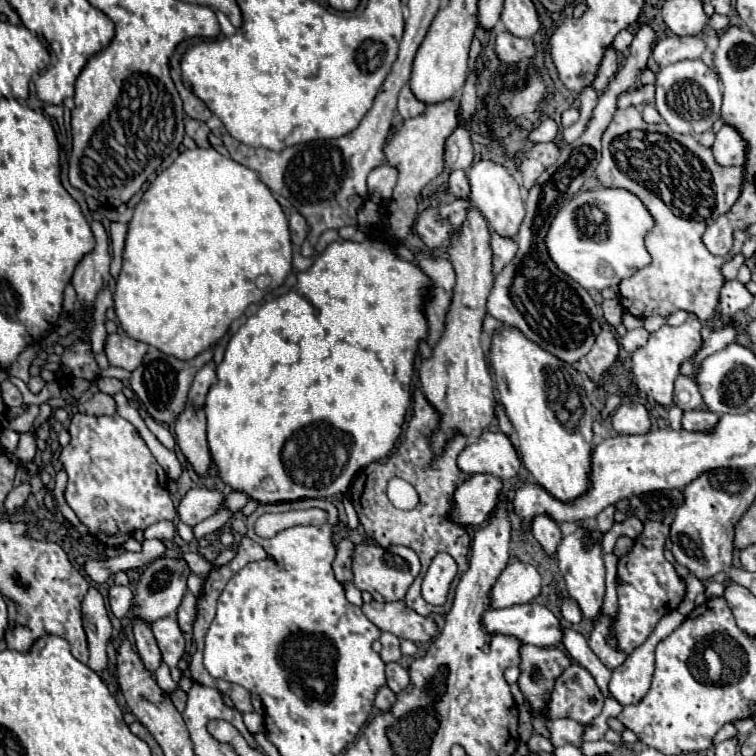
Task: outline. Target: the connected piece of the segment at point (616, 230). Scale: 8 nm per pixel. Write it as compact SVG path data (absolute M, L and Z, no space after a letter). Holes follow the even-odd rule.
M600 187L578 193L566 207L556 213L546 235L546 247L558 269L578 281L584 289L602 291L610 285L618 285L622 279L634 275L638 269L648 267L652 263L652 257L644 245L644 237L652 227L654 217L634 193L618 187ZM586 203L596 205L600 211L606 213L606 239L592 239L578 227L576 211Z

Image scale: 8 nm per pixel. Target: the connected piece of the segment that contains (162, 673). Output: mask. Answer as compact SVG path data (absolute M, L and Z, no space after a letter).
M162 663L162 667L156 671L156 681L158 681L158 685L166 691L166 693L172 693L178 685L172 681L172 677L170 677L170 669Z

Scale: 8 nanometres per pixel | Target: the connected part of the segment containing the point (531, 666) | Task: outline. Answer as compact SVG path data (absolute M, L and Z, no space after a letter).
M528 643L520 645L520 679L518 679L518 685L520 685L522 695L530 703L530 709L534 711L534 715L532 715L534 731L540 733L540 735L544 735L546 739L550 739L550 731L548 731L550 719L546 717L548 697L552 693L552 687L554 687L556 679L562 675L562 671L568 665L570 665L570 657L560 647L536 647L536 645L528 645Z

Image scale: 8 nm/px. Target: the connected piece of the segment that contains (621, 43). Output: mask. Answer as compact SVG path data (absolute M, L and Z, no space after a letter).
M624 29L624 31L622 31L622 33L618 33L618 37L614 39L612 49L614 49L614 51L618 51L618 53L626 53L626 51L628 51L628 47L630 47L630 43L632 43L632 31Z

